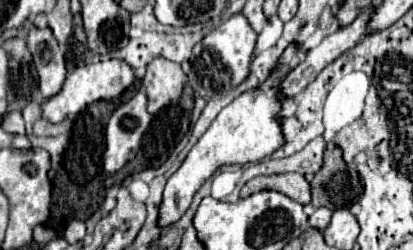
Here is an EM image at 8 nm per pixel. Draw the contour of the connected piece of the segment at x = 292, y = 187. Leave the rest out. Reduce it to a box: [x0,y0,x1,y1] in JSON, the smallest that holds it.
[241,173,311,205]

